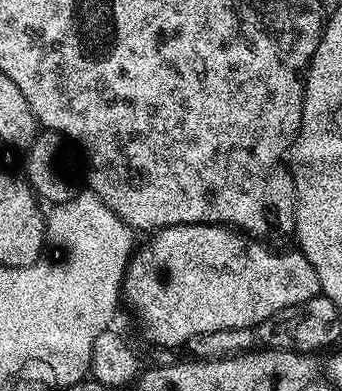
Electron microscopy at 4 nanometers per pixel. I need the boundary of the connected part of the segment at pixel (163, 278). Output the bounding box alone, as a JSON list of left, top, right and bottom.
[124,223,322,347]

